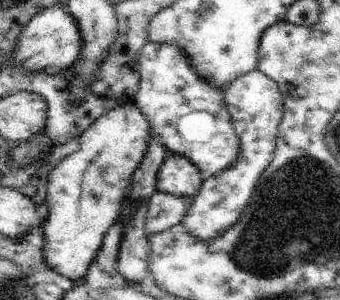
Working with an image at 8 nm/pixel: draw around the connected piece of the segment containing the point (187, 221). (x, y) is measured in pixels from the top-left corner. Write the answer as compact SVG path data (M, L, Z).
M257 69L235 79L225 92L225 104L236 135L240 138L241 154L234 167L220 175L212 175L203 182L201 192L178 224L178 229L188 232L196 241L215 240L242 218L262 172L270 165L276 149L278 126L284 115L282 94L267 75Z

